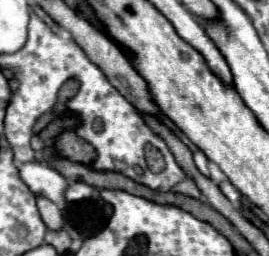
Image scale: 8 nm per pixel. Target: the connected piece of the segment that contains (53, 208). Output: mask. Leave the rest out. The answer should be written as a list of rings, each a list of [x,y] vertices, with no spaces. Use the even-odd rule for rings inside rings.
[[[38,197],[38,209],[40,209],[40,215],[46,223],[48,229],[62,229],[62,223],[64,223],[64,217],[62,217],[62,211],[56,203],[44,199],[44,197]]]

